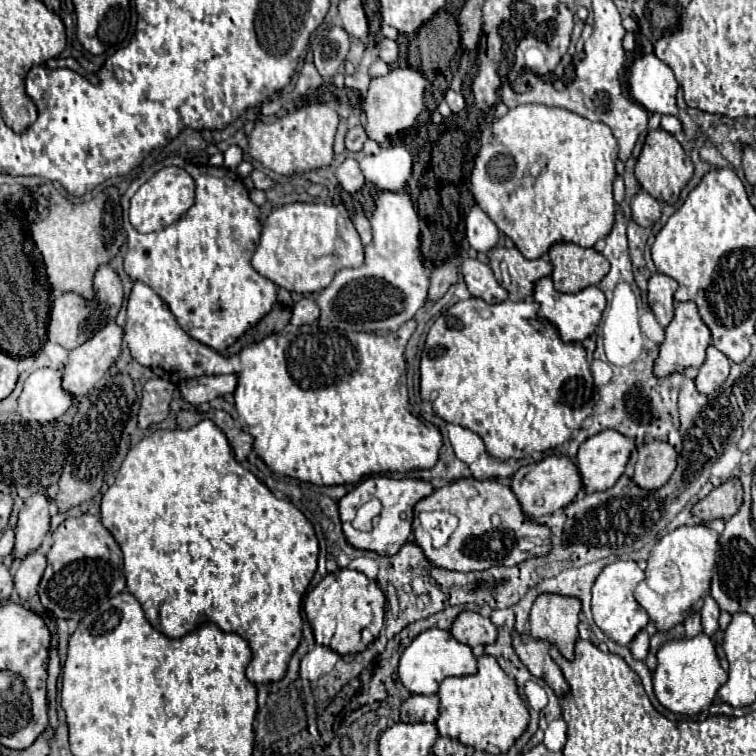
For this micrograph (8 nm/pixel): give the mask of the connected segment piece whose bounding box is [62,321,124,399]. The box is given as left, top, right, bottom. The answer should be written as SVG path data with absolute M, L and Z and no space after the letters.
M114 321L108 323L102 331L98 331L92 339L88 339L86 343L82 343L80 347L70 351L68 363L62 369L62 389L66 393L70 393L74 399L84 397L110 369L110 365L120 357L122 351L122 327L118 327Z

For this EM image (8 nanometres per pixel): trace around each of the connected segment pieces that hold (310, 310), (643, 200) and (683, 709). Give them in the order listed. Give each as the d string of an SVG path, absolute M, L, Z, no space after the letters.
M304 297L304 299L300 299L292 307L292 319L290 319L290 323L292 325L308 325L308 323L318 321L318 317L320 317L320 309L318 309L316 301Z
M646 191L632 197L632 219L642 227L652 227L660 219L660 203Z
M700 633L694 639L668 641L658 651L658 667L654 671L654 693L658 701L672 713L698 715L708 709L716 691L726 683L726 671L720 667L714 643L708 635Z

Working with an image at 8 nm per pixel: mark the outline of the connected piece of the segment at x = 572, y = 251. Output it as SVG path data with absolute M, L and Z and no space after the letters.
M556 243L548 251L548 259L554 267L550 279L560 293L576 293L590 285L598 285L610 271L610 263L602 253L584 249L576 243Z

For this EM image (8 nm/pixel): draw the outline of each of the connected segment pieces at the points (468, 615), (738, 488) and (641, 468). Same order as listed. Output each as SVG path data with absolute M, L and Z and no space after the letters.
M464 611L456 617L450 633L464 645L492 645L496 641L496 625L478 613Z
M730 479L716 487L706 499L698 501L692 507L692 515L702 521L712 519L730 519L742 505L742 485L738 479Z
M650 441L638 449L634 465L634 483L646 491L660 489L676 469L678 453L666 441Z

